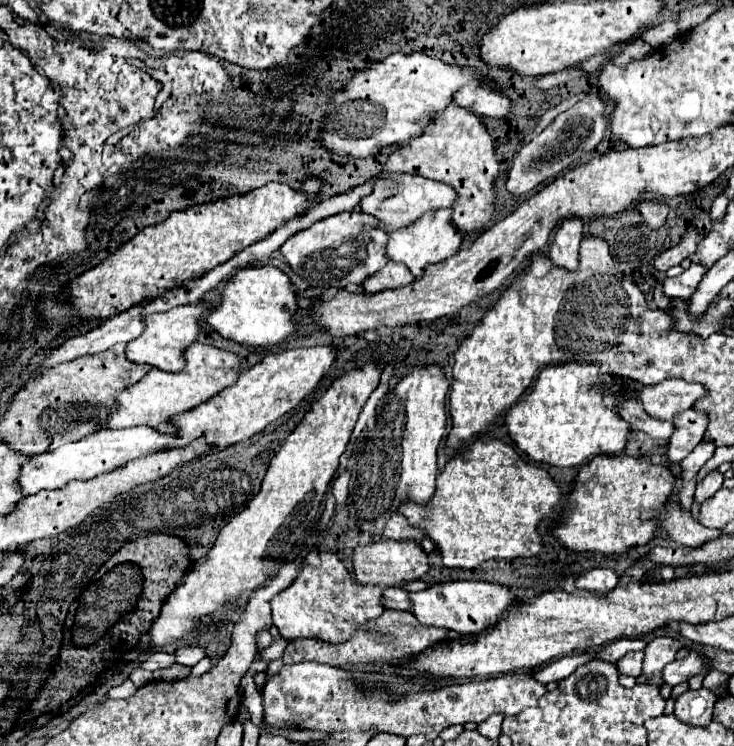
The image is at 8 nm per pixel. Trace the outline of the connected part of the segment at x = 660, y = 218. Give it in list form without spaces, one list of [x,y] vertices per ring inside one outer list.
[[[643,201],[639,205],[639,213],[651,229],[661,229],[669,221],[669,207],[659,201]]]

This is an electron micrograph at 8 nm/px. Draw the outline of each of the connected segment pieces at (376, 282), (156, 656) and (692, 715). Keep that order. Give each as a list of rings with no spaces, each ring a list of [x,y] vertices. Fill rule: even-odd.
[[[387,263],[381,271],[371,275],[369,279],[363,281],[363,287],[367,293],[379,293],[385,289],[397,289],[397,287],[407,287],[409,283],[415,281],[415,275],[401,263]]]
[[[155,651],[151,653],[143,663],[141,667],[143,669],[149,669],[149,671],[159,671],[159,669],[167,669],[175,663],[175,655],[173,653],[165,653],[165,651]]]
[[[709,689],[685,691],[675,701],[675,717],[693,727],[707,727],[713,721],[713,705],[717,695]]]

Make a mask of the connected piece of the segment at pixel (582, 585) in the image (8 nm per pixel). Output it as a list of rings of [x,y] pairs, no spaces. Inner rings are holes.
[[[589,569],[577,577],[575,585],[577,585],[577,589],[591,591],[597,595],[605,595],[607,591],[611,591],[617,585],[617,581],[619,579],[613,573],[613,569]]]

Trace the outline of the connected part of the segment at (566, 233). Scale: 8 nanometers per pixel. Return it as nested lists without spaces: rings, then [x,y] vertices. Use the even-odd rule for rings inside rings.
[[[567,219],[555,231],[549,259],[557,263],[557,267],[565,267],[567,271],[575,271],[579,263],[579,247],[583,239],[583,221]]]

